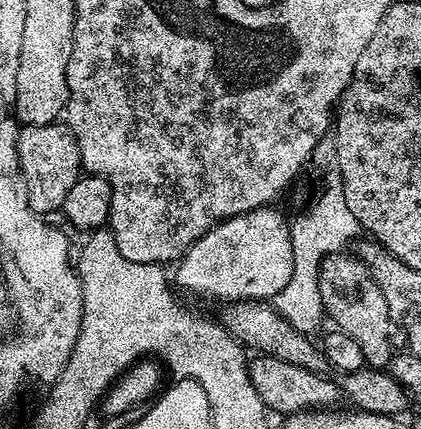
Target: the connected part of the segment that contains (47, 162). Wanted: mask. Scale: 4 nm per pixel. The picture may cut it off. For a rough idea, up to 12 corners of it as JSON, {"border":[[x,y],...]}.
{"border":[[64,124],[16,135],[28,202],[37,215],[63,207],[82,176]]}

